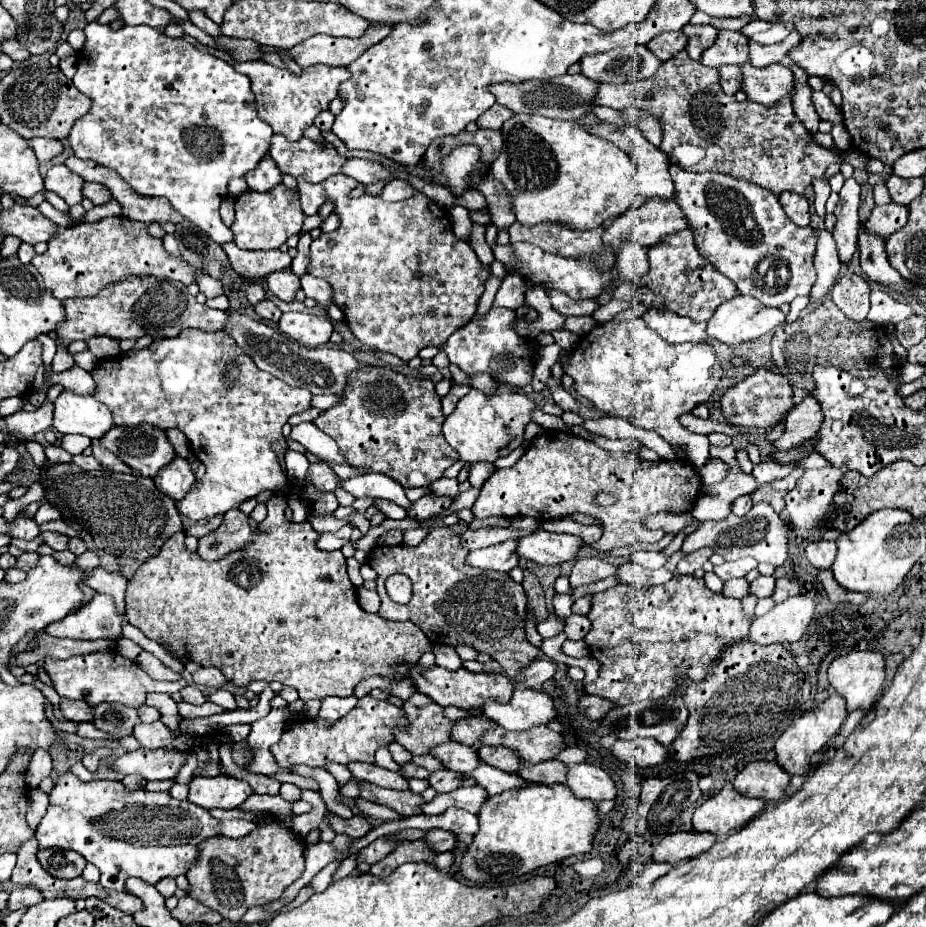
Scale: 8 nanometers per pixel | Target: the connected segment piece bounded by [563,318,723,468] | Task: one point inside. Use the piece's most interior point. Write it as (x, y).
(624, 368)

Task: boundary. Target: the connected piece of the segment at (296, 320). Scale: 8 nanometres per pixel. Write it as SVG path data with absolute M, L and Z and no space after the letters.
M285 312L279 320L279 330L303 346L323 346L331 338L333 322L307 312Z

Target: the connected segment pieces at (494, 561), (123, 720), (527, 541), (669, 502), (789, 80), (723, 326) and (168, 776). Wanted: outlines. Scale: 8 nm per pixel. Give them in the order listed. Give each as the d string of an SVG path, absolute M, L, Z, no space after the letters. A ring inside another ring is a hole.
M505 540L483 550L473 550L467 556L467 564L481 570L491 568L497 572L509 572L519 564L519 556L515 556L515 540Z
M99 704L95 706L95 726L103 732L117 736L131 736L131 728L139 724L139 710L123 704Z
M539 530L539 532L519 540L517 554L521 558L533 560L537 564L563 564L567 560L577 558L579 550L583 546L585 544L579 536L551 534L551 532Z
M545 430L541 436L537 436L527 452L519 458L517 464L505 470L495 470L485 484L481 486L481 494L477 502L473 504L473 514L475 518L489 518L489 516L499 516L499 518L515 518L515 516L531 516L535 520L551 520L551 518L565 518L571 514L589 514L595 516L603 522L603 538L593 544L593 548L601 552L609 552L615 548L625 548L633 546L639 542L659 542L665 534L663 530L647 530L643 528L641 520L657 514L657 512L673 512L673 514L683 514L691 510L693 500L697 498L701 488L701 482L697 478L697 472L679 460L673 462L643 462L637 454L633 452L607 452L601 446L597 446L591 440L585 440L581 436L575 436L571 432L559 432L559 430ZM599 492L611 492L617 496L617 504L613 506L599 506L595 504L595 496Z
M743 64L743 90L747 96L767 108L781 102L785 96L795 94L795 76L791 68L783 64L771 64L769 68L751 68Z
M737 296L723 302L707 322L707 334L725 342L733 352L741 342L755 340L785 320L777 308L767 308L753 296Z
M139 748L119 756L113 768L121 774L141 774L147 780L175 780L185 760L185 752Z

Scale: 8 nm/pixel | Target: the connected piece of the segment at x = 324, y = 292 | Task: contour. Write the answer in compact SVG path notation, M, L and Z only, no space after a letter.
M311 274L301 276L301 288L305 290L305 294L309 298L315 298L321 308L327 308L329 302L331 302L331 298L333 298L333 292L331 292L331 286L327 284L327 280L315 278Z

